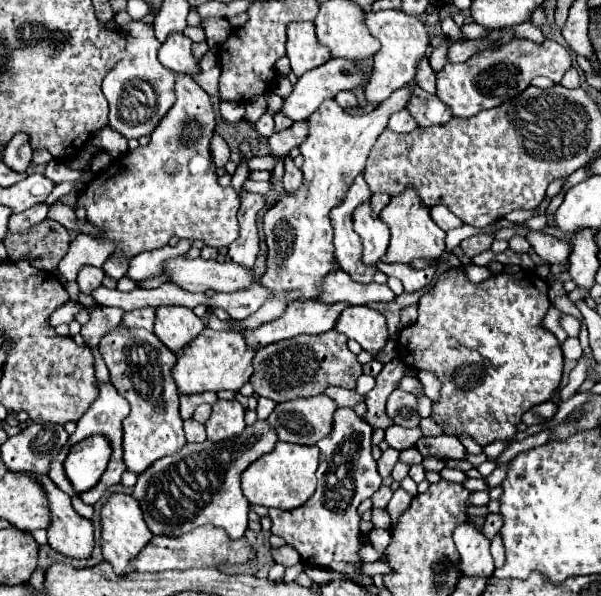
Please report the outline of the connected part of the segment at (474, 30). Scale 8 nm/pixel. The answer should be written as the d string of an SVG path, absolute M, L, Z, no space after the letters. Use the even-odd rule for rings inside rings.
M470 23L470 25L464 25L464 27L462 27L462 33L464 33L466 39L484 39L484 37L488 35L488 31L490 31L490 29L480 27L478 23Z

